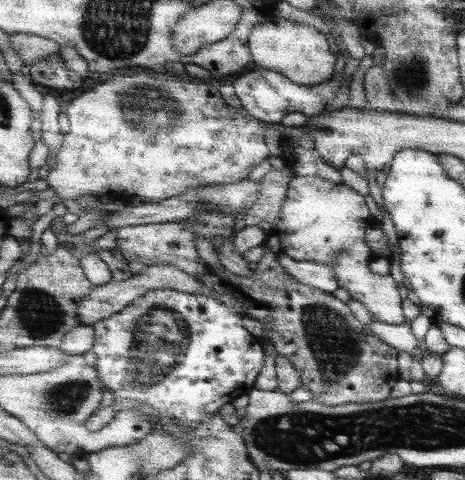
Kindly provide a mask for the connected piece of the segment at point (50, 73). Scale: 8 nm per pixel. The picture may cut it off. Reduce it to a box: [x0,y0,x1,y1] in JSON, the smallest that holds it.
[30,54,86,92]

